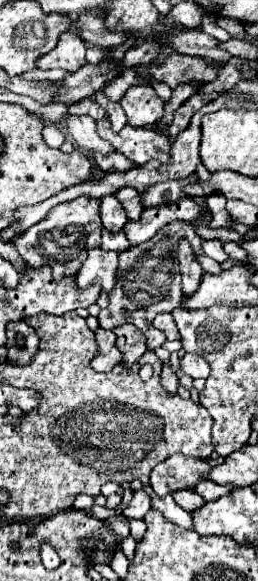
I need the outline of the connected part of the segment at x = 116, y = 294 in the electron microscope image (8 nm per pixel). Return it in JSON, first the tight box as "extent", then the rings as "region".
{"extent":[99,209,213,329],"region":[[[203,209],[203,217],[199,221],[173,221],[167,225],[167,229],[161,229],[159,235],[151,237],[143,245],[137,245],[129,251],[119,253],[119,269],[117,269],[117,283],[113,291],[109,293],[109,305],[101,309],[99,313],[99,325],[103,329],[115,329],[115,325],[127,323],[127,315],[131,311],[143,309],[147,313],[147,321],[151,323],[157,313],[171,313],[175,307],[179,307],[183,299],[183,287],[181,287],[181,269],[179,269],[179,257],[177,247],[181,239],[187,239],[193,247],[193,253],[203,253],[203,237],[197,235],[197,225],[209,227],[213,219],[213,213],[209,209]]]}

